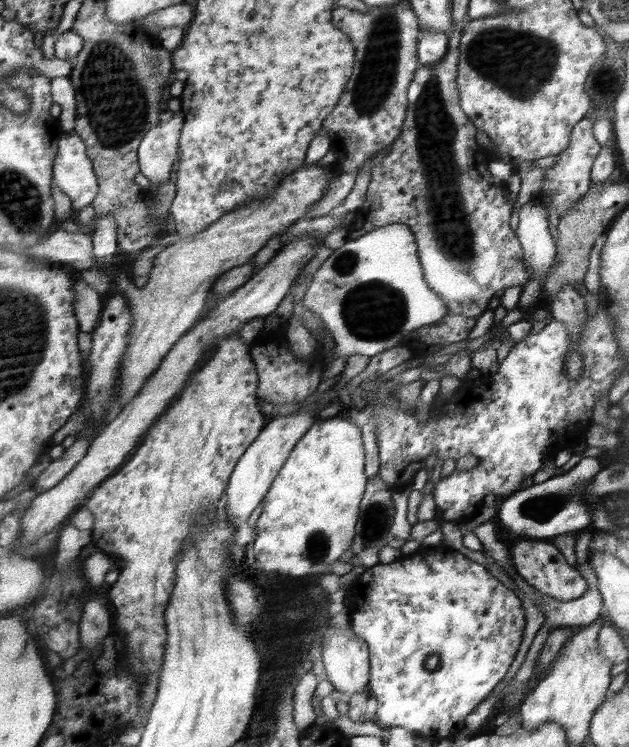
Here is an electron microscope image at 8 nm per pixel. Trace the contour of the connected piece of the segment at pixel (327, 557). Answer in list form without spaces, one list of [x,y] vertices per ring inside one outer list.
[[[340,416],[316,421],[303,440],[295,445],[291,456],[287,458],[287,464],[279,470],[267,496],[263,498],[264,506],[257,520],[256,539],[250,543],[257,564],[264,570],[288,572],[292,577],[316,574],[329,576],[332,564],[351,548],[356,534],[354,526],[358,522],[358,506],[366,488],[362,439],[360,428],[354,426],[351,419],[342,420]]]

